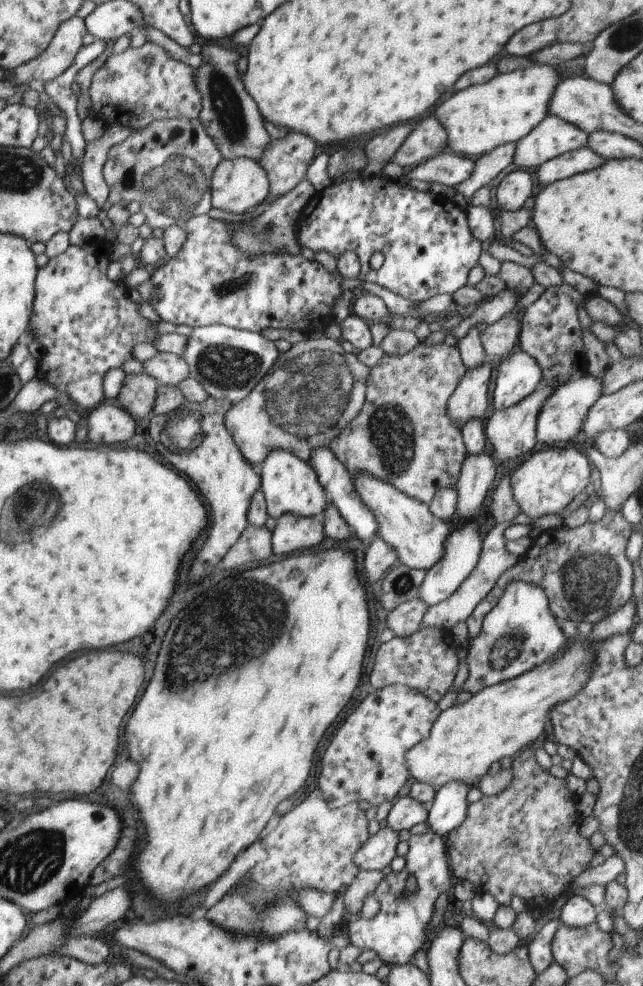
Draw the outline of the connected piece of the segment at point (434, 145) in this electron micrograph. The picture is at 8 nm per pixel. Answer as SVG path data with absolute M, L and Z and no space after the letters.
M434 116L418 121L416 128L395 152L392 161L402 168L418 166L421 162L448 149L446 129Z

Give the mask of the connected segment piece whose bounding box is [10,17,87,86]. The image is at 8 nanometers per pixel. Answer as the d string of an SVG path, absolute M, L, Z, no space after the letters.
M80 17L68 19L56 31L55 40L46 51L13 70L11 83L18 86L28 84L32 80L48 82L60 76L64 70L72 66L74 56L82 48L82 38L86 34L86 27L84 20Z

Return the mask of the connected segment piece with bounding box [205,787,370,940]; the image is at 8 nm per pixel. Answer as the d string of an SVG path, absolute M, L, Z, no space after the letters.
M316 787L284 818L280 818L278 826L264 838L264 848L268 852L264 868L250 868L232 892L207 910L206 920L215 921L220 928L228 928L228 932L262 936L264 940L304 929L307 916L296 904L296 890L316 888L328 894L343 895L360 872L354 864L354 854L370 838L368 822L357 802L331 809L322 791Z

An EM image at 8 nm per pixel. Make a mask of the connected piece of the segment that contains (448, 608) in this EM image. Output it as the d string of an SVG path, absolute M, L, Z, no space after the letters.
M522 510L520 514L512 520L512 522L502 522L494 526L488 534L481 541L481 550L476 566L472 569L472 572L464 579L464 582L452 593L450 598L434 604L429 607L426 614L423 616L422 626L426 628L440 628L450 632L451 629L460 622L465 622L470 618L474 609L496 586L500 576L507 570L514 568L521 557L516 556L509 551L506 551L506 538L504 538L504 530L512 526L512 524L531 524L533 520L530 520Z

